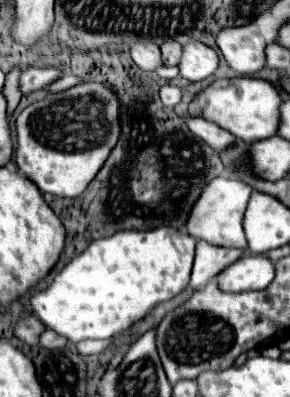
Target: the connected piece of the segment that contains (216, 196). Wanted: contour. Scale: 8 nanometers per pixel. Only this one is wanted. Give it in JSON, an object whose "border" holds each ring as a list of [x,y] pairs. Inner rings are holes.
{"border":[[[216,177],[212,183],[208,183],[208,187],[204,187],[200,199],[192,207],[190,219],[186,223],[188,233],[192,237],[204,239],[204,241],[208,241],[212,245],[236,247],[236,249],[242,249],[244,253],[248,253],[248,243],[246,243],[246,235],[244,235],[242,219],[244,219],[244,211],[248,207],[250,195],[252,195],[252,187],[242,183],[240,179]]]}

